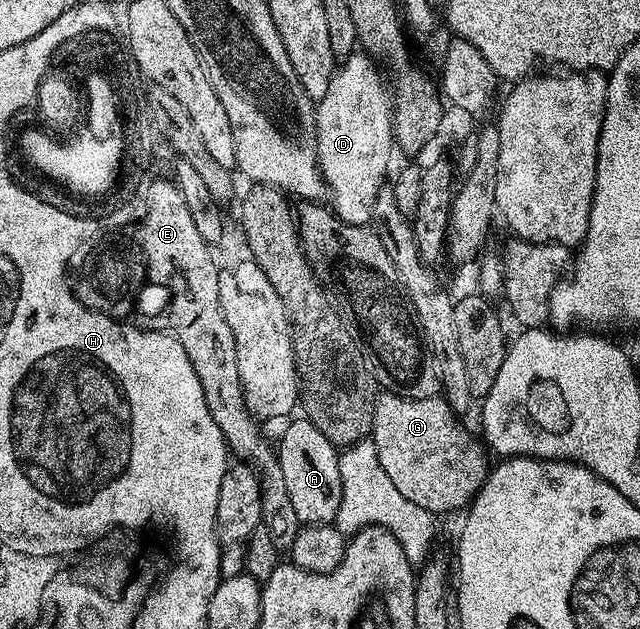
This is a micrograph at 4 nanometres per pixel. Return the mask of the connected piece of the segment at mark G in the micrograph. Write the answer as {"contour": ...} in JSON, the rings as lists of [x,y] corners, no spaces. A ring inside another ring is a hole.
{"contour":[[[392,393],[378,394],[371,432],[375,453],[379,457],[379,465],[383,465],[383,473],[391,477],[391,485],[395,485],[407,501],[415,501],[415,505],[423,505],[423,509],[440,513],[468,508],[479,494],[485,478],[489,476],[491,462],[485,456],[487,451],[482,440],[476,434],[469,435],[468,429],[461,423],[464,422],[450,409],[444,397],[408,399]]]}

